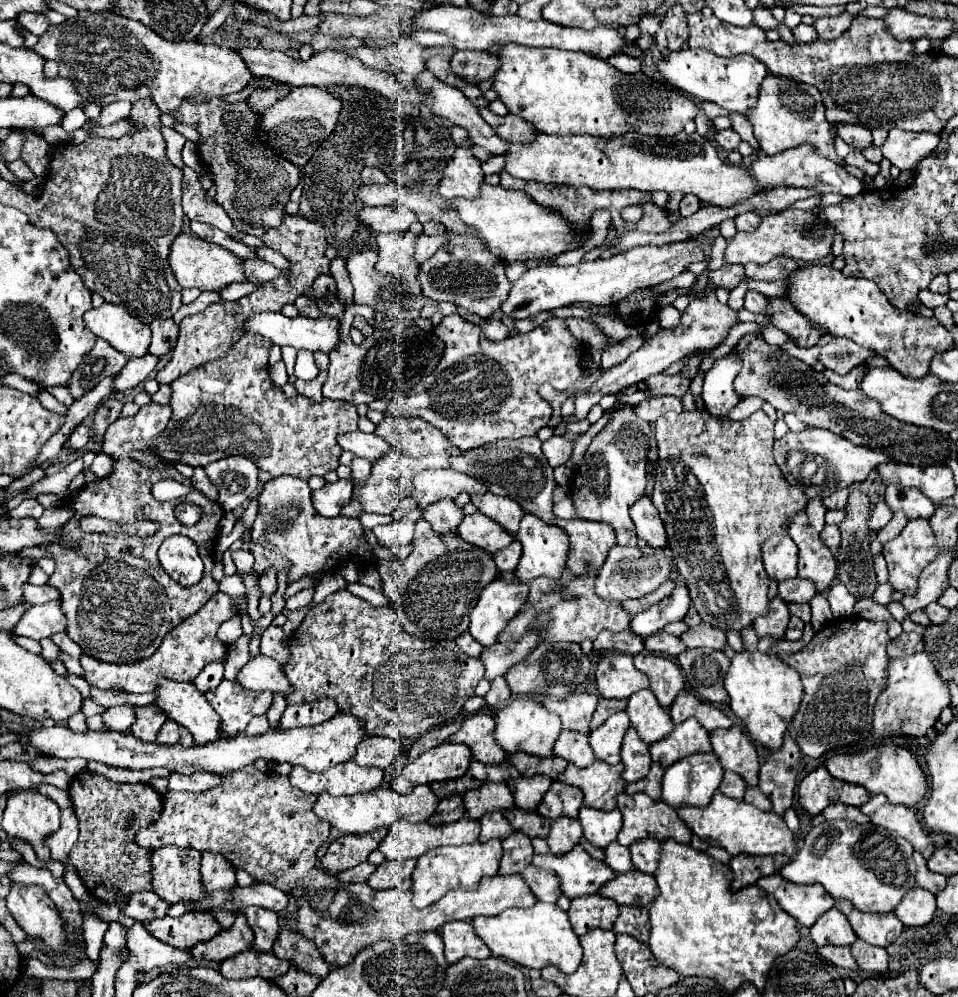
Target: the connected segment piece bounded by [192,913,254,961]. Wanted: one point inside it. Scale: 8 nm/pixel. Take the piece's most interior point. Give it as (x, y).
(228, 942)

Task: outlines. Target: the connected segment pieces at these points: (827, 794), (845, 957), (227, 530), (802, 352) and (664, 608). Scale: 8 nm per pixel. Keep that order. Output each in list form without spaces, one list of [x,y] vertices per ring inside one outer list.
[[[818,767],[800,781],[798,797],[800,797],[800,805],[810,815],[818,815],[832,801],[860,807],[868,799],[868,791],[860,785],[852,785],[852,783],[834,779],[826,771],[826,767]]]
[[[824,945],[824,947],[816,947],[816,951],[830,963],[838,965],[838,967],[844,967],[844,969],[854,969],[858,971],[858,965],[850,953],[850,947],[848,945],[842,945],[842,947],[836,947],[836,945]]]
[[[225,512],[222,519],[220,520],[219,535],[228,535],[231,533],[236,523],[236,517],[232,512]]]
[[[822,335],[822,337],[820,337],[820,341],[818,341],[814,347],[810,347],[810,349],[796,347],[796,343],[790,341],[790,343],[784,343],[784,347],[782,347],[782,349],[786,349],[792,357],[796,357],[796,359],[804,361],[806,365],[814,365],[814,363],[818,361],[818,353],[820,353],[820,349],[822,349],[826,343],[830,343],[832,339],[834,339],[832,335]]]
[[[680,581],[680,585],[676,585],[676,589],[670,597],[666,597],[658,605],[652,605],[650,609],[632,617],[628,629],[640,637],[648,637],[648,635],[660,631],[666,623],[682,619],[686,615],[688,607],[690,607],[690,595],[688,595],[684,581]]]

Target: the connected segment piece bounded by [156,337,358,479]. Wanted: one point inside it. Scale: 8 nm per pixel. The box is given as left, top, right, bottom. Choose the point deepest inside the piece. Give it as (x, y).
(230, 406)

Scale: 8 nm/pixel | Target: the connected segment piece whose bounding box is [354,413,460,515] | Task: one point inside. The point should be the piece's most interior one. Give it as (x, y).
(416, 445)

